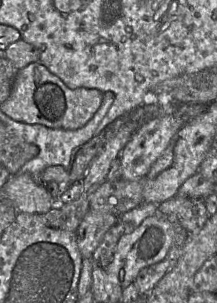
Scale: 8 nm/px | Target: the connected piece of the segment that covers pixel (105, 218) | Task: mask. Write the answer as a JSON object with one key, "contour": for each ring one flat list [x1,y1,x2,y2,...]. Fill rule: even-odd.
{"contour":[[88,211,77,229,77,243,83,258,92,258,105,233,119,221,110,213]]}

